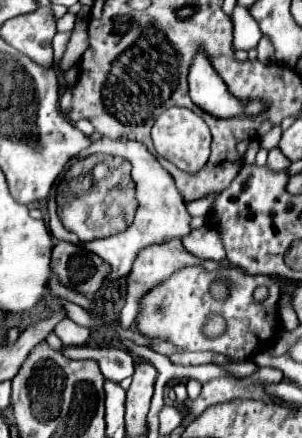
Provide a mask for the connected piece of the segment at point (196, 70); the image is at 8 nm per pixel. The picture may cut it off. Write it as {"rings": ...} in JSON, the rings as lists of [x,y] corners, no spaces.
{"rings":[[[198,52],[192,60],[188,84],[190,84],[192,102],[200,106],[204,112],[210,112],[212,116],[218,116],[218,118],[258,116],[258,112],[266,108],[262,100],[242,102],[236,96],[230,96],[226,84],[222,82],[218,72],[214,72],[204,52]]]}

